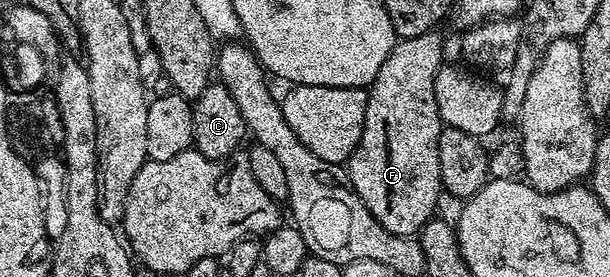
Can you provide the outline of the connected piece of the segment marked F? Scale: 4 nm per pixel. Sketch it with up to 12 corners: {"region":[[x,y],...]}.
{"region":[[436,30],[398,39],[367,90],[349,180],[387,233],[443,195]]}

